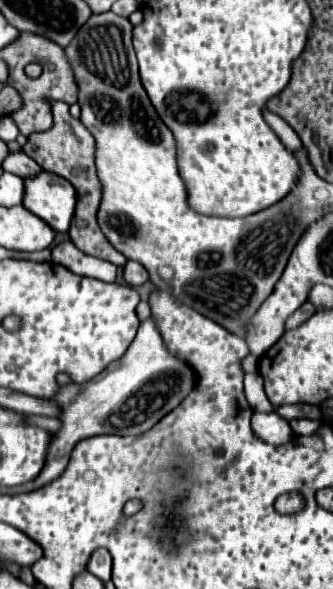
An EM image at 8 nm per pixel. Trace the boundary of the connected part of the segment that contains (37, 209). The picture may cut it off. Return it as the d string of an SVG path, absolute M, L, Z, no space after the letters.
M46 170L36 174L36 178L24 178L24 186L24 208L50 224L52 230L66 232L76 206L74 186Z

